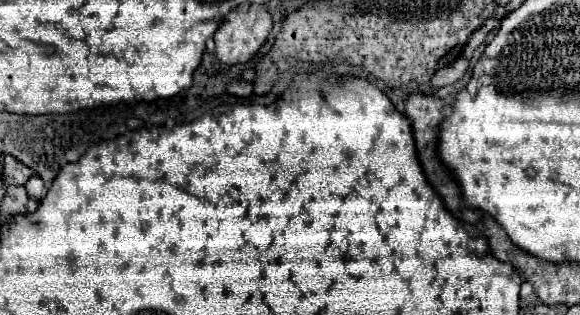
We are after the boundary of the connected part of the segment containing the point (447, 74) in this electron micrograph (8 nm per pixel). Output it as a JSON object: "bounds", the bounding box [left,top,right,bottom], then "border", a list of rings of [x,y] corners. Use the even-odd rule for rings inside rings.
{"bounds":[431,58,469,88],"border":[[[459,58],[455,64],[451,64],[449,68],[443,68],[443,70],[437,70],[435,76],[431,78],[431,84],[435,88],[441,88],[441,86],[447,86],[447,84],[455,84],[467,70],[469,62],[465,58]]]}

